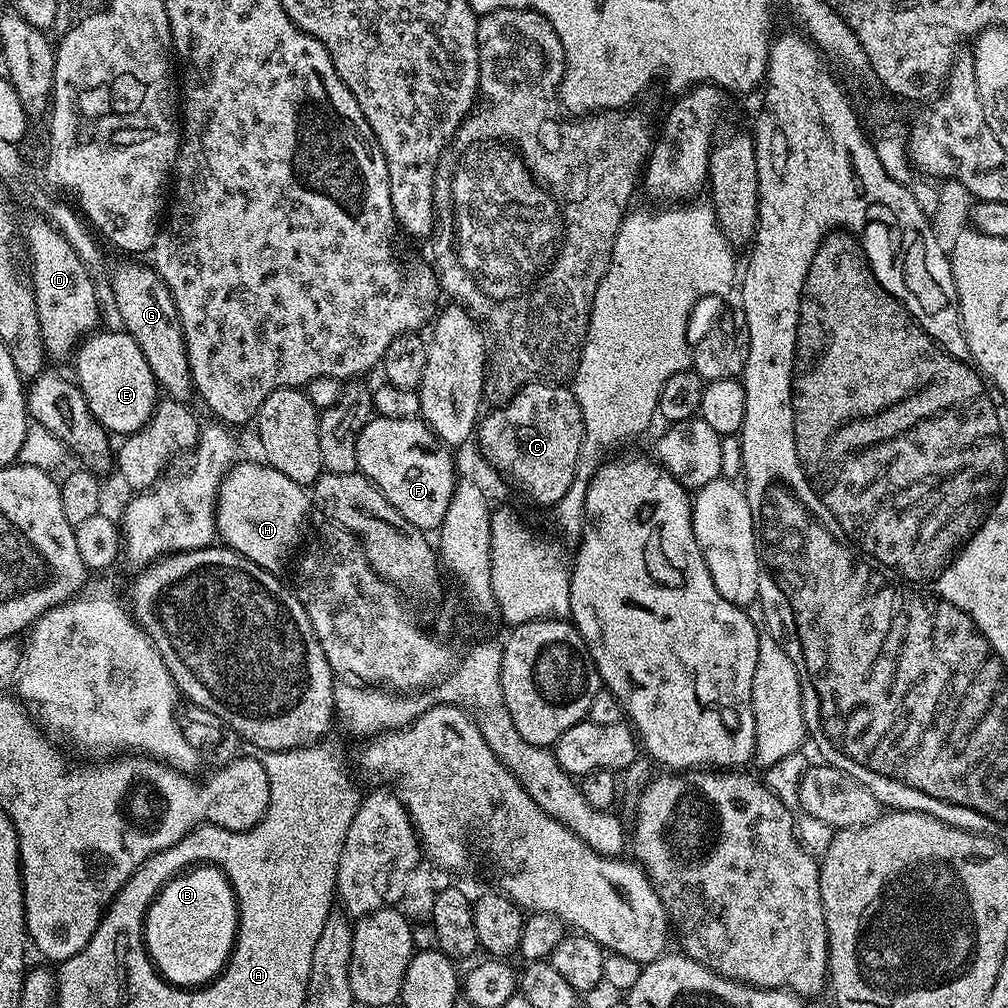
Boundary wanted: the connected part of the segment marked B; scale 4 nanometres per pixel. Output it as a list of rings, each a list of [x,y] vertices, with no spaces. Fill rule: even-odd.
[[[184,856],[170,872],[162,890],[158,890],[156,897],[145,905],[144,917],[141,917],[141,945],[169,987],[177,991],[207,991],[231,969],[232,952],[238,946],[238,933],[242,930],[241,922],[242,902],[238,890],[230,882],[230,874],[212,862]]]

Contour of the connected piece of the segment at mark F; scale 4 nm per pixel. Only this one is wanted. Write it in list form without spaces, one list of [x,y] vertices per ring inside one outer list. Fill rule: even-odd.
[[[376,416],[369,420],[368,425],[358,434],[358,471],[370,482],[374,482],[374,486],[378,486],[382,494],[386,494],[390,506],[394,506],[394,510],[398,510],[402,518],[425,530],[439,529],[446,518],[446,510],[450,510],[450,498],[458,483],[456,464],[451,455],[453,456],[453,453],[441,444],[430,426],[420,418],[391,420],[385,416]]]

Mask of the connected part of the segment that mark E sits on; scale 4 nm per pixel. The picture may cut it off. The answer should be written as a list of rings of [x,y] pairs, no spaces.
[[[97,330],[85,336],[74,353],[75,360],[74,383],[82,390],[94,418],[109,434],[117,432],[117,437],[123,438],[146,426],[158,403],[158,385],[129,332]]]

